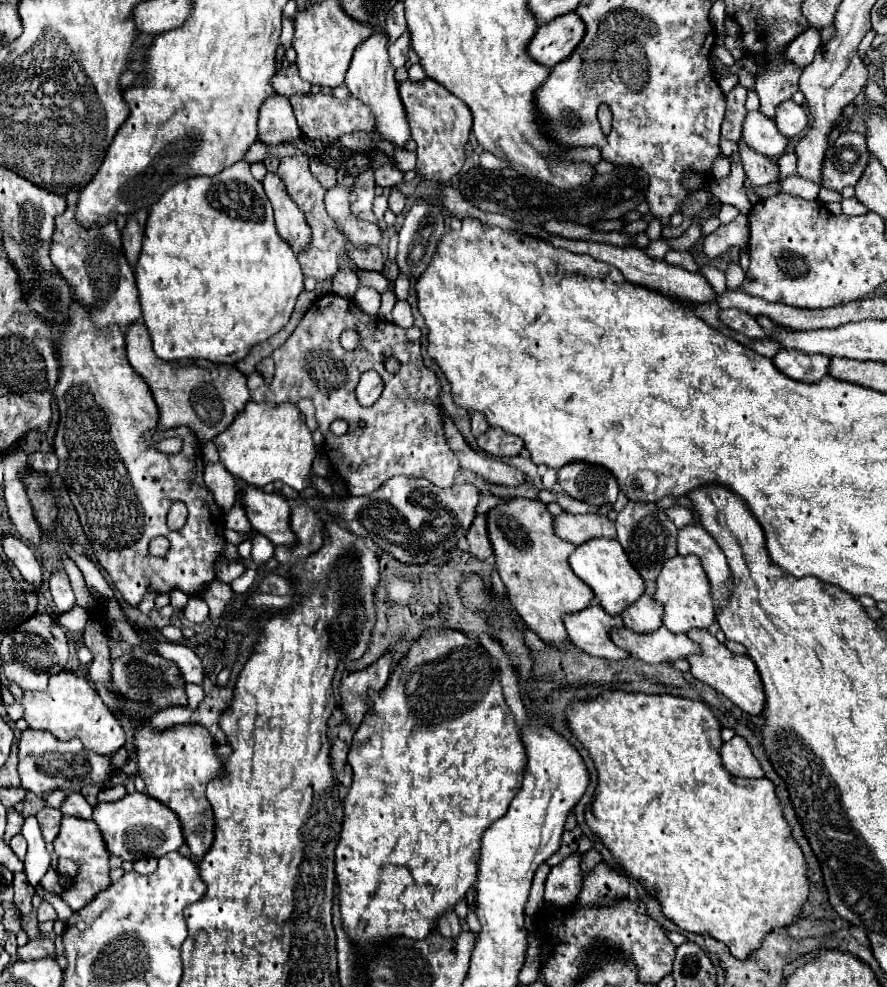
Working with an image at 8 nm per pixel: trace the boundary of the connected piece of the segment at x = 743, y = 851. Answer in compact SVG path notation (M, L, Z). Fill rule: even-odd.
M608 690L602 692L596 698L590 700L574 700L566 708L566 724L570 732L582 742L582 746L588 750L590 758L594 760L596 772L598 772L598 786L596 786L596 796L590 806L592 812L584 812L588 828L596 834L596 838L610 850L614 860L624 868L624 874L642 882L646 892L652 894L660 906L662 914L672 920L678 928L702 936L712 936L720 942L724 942L732 956L744 960L752 950L756 950L762 942L762 938L772 930L772 928L782 928L790 924L796 914L800 912L802 904L806 902L808 896L808 878L806 878L806 864L800 848L796 846L790 826L786 824L780 808L780 800L776 798L774 784L768 778L758 778L758 780L746 780L746 778L734 778L728 774L720 762L718 750L722 746L720 738L720 722L714 718L710 708L700 702L700 700L690 700L682 696L672 696L672 694L628 694L624 690Z

